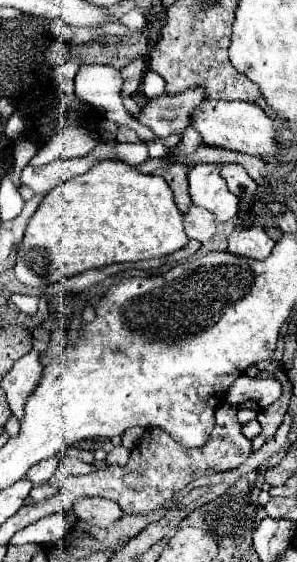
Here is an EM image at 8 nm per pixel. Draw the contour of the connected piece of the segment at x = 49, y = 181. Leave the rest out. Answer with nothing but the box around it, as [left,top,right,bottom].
[20,143,114,193]

